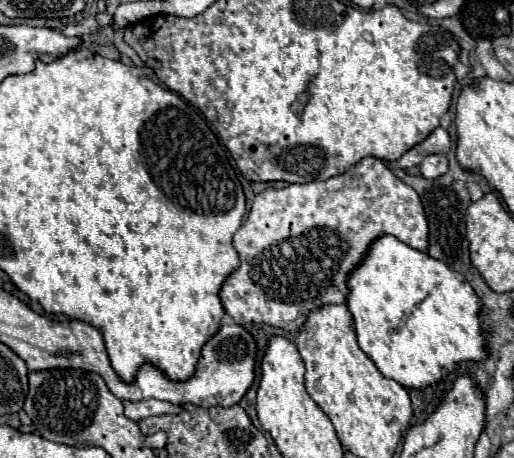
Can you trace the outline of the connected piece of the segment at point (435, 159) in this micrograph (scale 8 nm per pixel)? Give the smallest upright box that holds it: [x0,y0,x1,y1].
[419,154,447,180]

